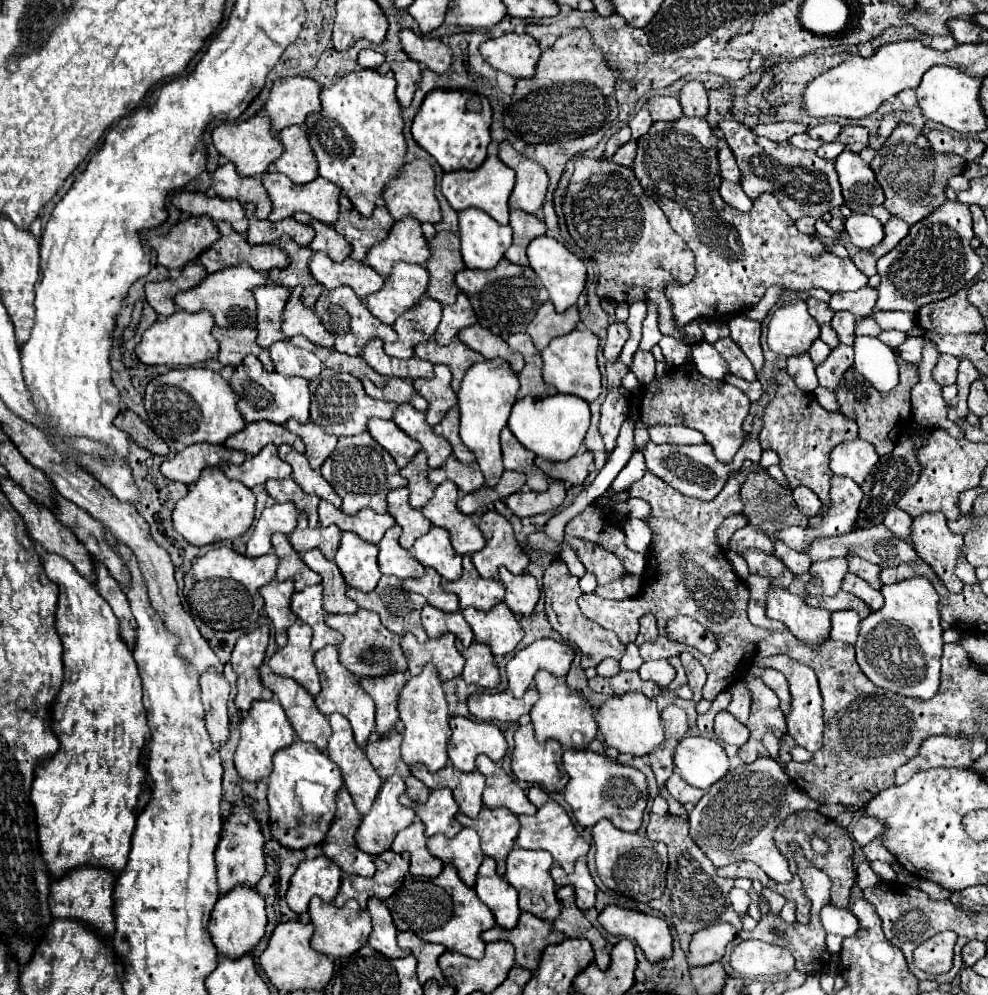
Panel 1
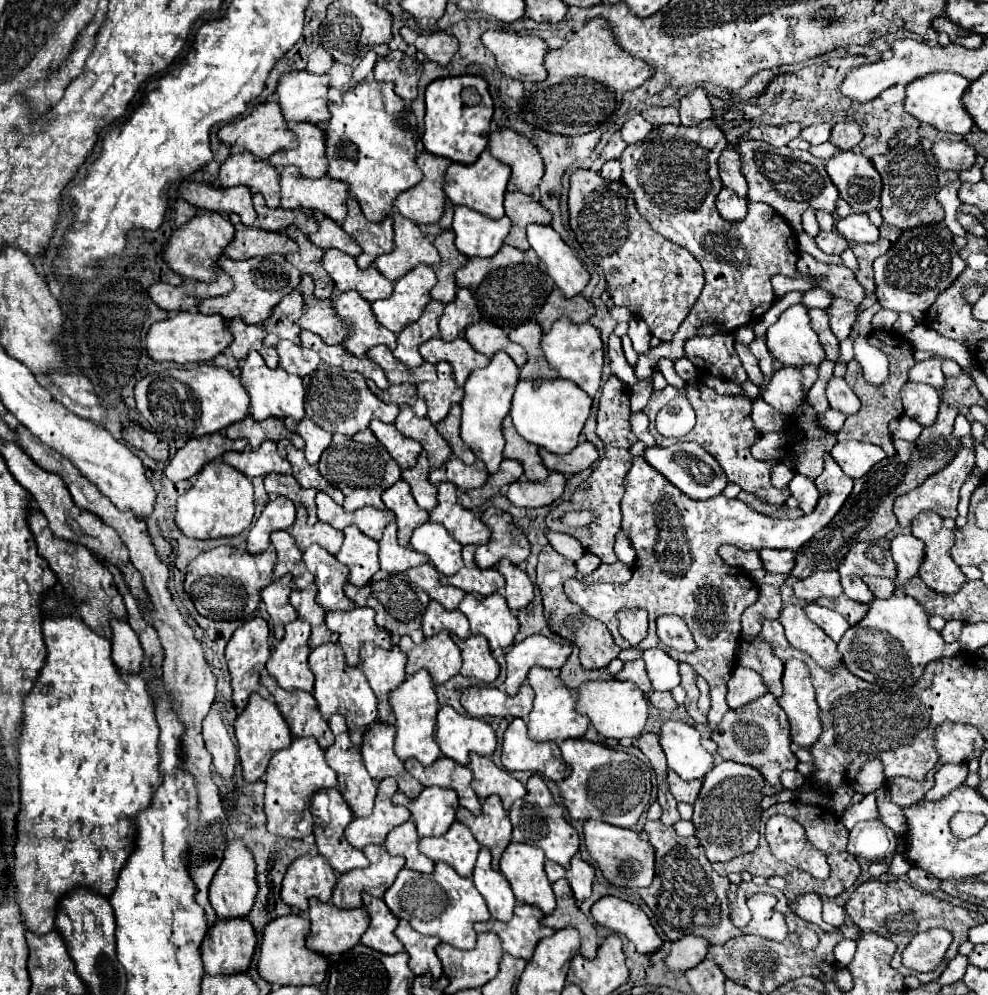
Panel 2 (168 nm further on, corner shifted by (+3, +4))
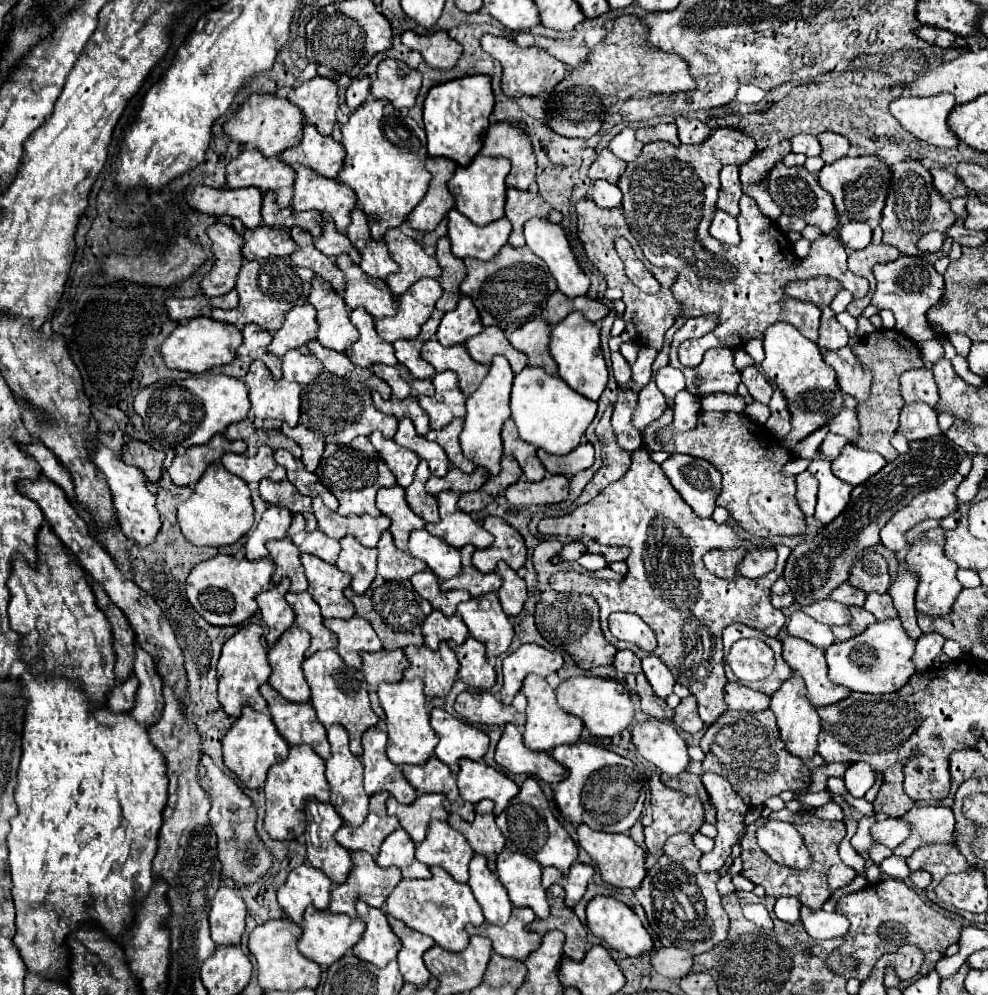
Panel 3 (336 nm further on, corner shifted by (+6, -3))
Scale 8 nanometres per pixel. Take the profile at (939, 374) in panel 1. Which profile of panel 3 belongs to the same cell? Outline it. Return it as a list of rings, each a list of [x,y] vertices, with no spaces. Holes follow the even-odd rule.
[[[910,369],[900,379],[900,391],[906,403],[924,401],[928,405],[938,403],[938,387],[934,383],[934,375],[930,369]]]

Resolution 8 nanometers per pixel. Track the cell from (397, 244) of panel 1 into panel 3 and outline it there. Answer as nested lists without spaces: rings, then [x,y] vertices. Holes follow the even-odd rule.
[[[400,227],[388,229],[384,235],[384,241],[390,249],[390,255],[400,267],[398,273],[392,273],[386,277],[386,285],[396,297],[402,295],[410,285],[414,285],[422,277],[434,277],[434,279],[440,277],[442,271],[436,259],[426,255],[424,247],[418,241],[406,237],[400,231]]]

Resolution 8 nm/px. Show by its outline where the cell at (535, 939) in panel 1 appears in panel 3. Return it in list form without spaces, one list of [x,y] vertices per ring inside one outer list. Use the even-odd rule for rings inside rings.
[[[514,907],[512,917],[506,925],[502,925],[502,927],[488,925],[488,923],[484,923],[480,927],[468,925],[466,931],[468,931],[468,935],[488,937],[498,955],[524,961],[542,943],[542,935],[528,929],[528,925],[534,921],[534,917],[536,917],[534,911],[530,911],[526,907]]]

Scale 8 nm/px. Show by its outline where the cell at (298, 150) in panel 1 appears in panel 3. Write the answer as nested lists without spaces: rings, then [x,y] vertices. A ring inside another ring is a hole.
[[[304,125],[304,137],[298,147],[286,149],[280,153],[280,159],[286,165],[306,165],[322,177],[334,179],[342,169],[344,151],[338,141],[332,137],[320,135],[314,125]]]

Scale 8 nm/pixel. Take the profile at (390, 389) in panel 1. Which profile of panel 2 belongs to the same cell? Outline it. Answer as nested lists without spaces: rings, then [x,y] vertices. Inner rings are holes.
[[[367,380],[367,386],[369,390],[379,396],[383,402],[387,404],[397,404],[397,406],[411,406],[413,412],[419,416],[419,418],[425,418],[427,416],[427,404],[417,396],[417,390],[413,384],[391,384],[387,390],[381,390],[373,384],[373,380]]]

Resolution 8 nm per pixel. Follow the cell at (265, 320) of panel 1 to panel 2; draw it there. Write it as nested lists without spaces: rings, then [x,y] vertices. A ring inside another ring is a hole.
[[[295,290],[273,308],[273,314],[265,322],[267,330],[265,346],[277,346],[281,340],[291,340],[297,344],[301,334],[301,328],[297,328],[297,320],[301,318],[301,314],[303,314],[303,296],[299,290]]]

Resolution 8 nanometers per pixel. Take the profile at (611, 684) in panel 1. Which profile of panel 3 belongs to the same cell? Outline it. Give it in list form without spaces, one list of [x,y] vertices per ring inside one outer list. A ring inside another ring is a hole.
[[[638,673],[636,675],[636,693],[642,701],[642,711],[648,713],[650,717],[654,719],[660,719],[660,721],[672,721],[674,713],[672,709],[666,705],[664,699],[658,699],[650,687],[650,683],[646,681],[644,673]]]

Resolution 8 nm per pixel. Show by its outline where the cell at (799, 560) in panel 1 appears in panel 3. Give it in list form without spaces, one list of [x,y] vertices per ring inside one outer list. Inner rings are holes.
[[[762,549],[762,551],[748,551],[742,561],[742,575],[748,579],[758,579],[774,571],[776,567],[776,551],[774,549]]]

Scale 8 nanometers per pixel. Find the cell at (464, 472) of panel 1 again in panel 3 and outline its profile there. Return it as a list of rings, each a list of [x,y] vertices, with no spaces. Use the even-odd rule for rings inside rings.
[[[452,467],[444,477],[430,477],[426,483],[426,491],[430,495],[438,495],[440,491],[454,491],[454,493],[468,493],[478,491],[488,479],[488,471],[484,467],[476,467],[474,473],[464,473],[458,467]]]

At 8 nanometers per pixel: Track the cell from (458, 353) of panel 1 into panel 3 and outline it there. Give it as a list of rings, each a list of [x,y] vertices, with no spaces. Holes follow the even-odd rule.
[[[430,339],[422,347],[422,359],[428,361],[436,373],[440,371],[454,371],[458,375],[458,385],[460,391],[468,397],[474,393],[480,385],[480,381],[486,377],[488,367],[476,363],[464,345],[454,345],[454,347],[442,347],[436,339]]]

